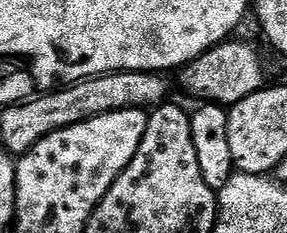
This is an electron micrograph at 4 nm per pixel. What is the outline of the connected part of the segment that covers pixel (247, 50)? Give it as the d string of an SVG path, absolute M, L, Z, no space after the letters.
M228 40L219 46L213 46L197 56L178 71L179 86L187 94L195 98L203 98L204 103L230 108L237 105L245 96L253 96L253 92L268 85L267 62L263 54L251 42L235 42Z

